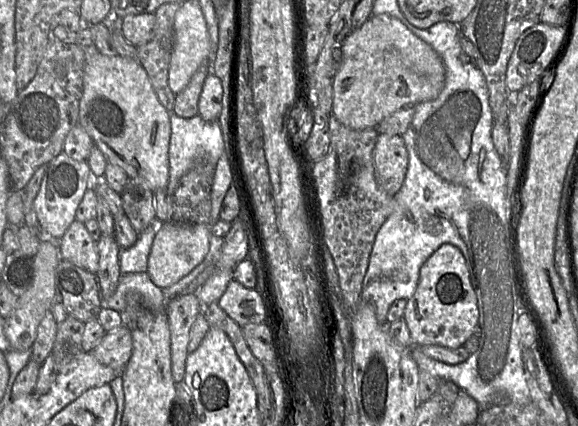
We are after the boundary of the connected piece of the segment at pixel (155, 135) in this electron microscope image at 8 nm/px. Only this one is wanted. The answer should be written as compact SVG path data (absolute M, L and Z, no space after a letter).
M92 45L86 49L83 94L78 124L92 138L107 162L120 166L129 178L142 179L154 192L169 182L170 113L159 102L139 61L106 56Z

